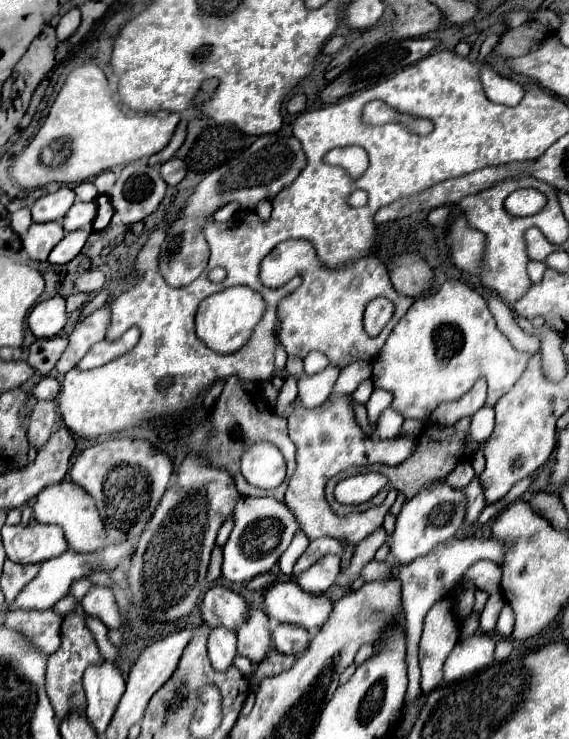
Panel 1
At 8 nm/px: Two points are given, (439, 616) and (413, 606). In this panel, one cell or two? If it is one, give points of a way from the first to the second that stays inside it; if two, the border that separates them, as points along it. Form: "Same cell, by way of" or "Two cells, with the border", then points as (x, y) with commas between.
Two cells, with the border (422, 694), (419, 648), (424, 619), (428, 611), (431, 611), (436, 603), (448, 597)

